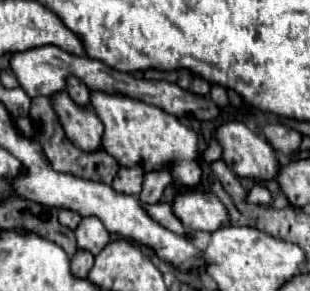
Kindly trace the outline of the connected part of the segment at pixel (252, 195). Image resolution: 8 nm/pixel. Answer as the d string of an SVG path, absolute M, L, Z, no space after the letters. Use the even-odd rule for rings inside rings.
M256 184L256 186L248 192L248 200L250 200L250 202L256 202L256 204L268 204L268 202L272 200L272 194L268 192L266 186Z

